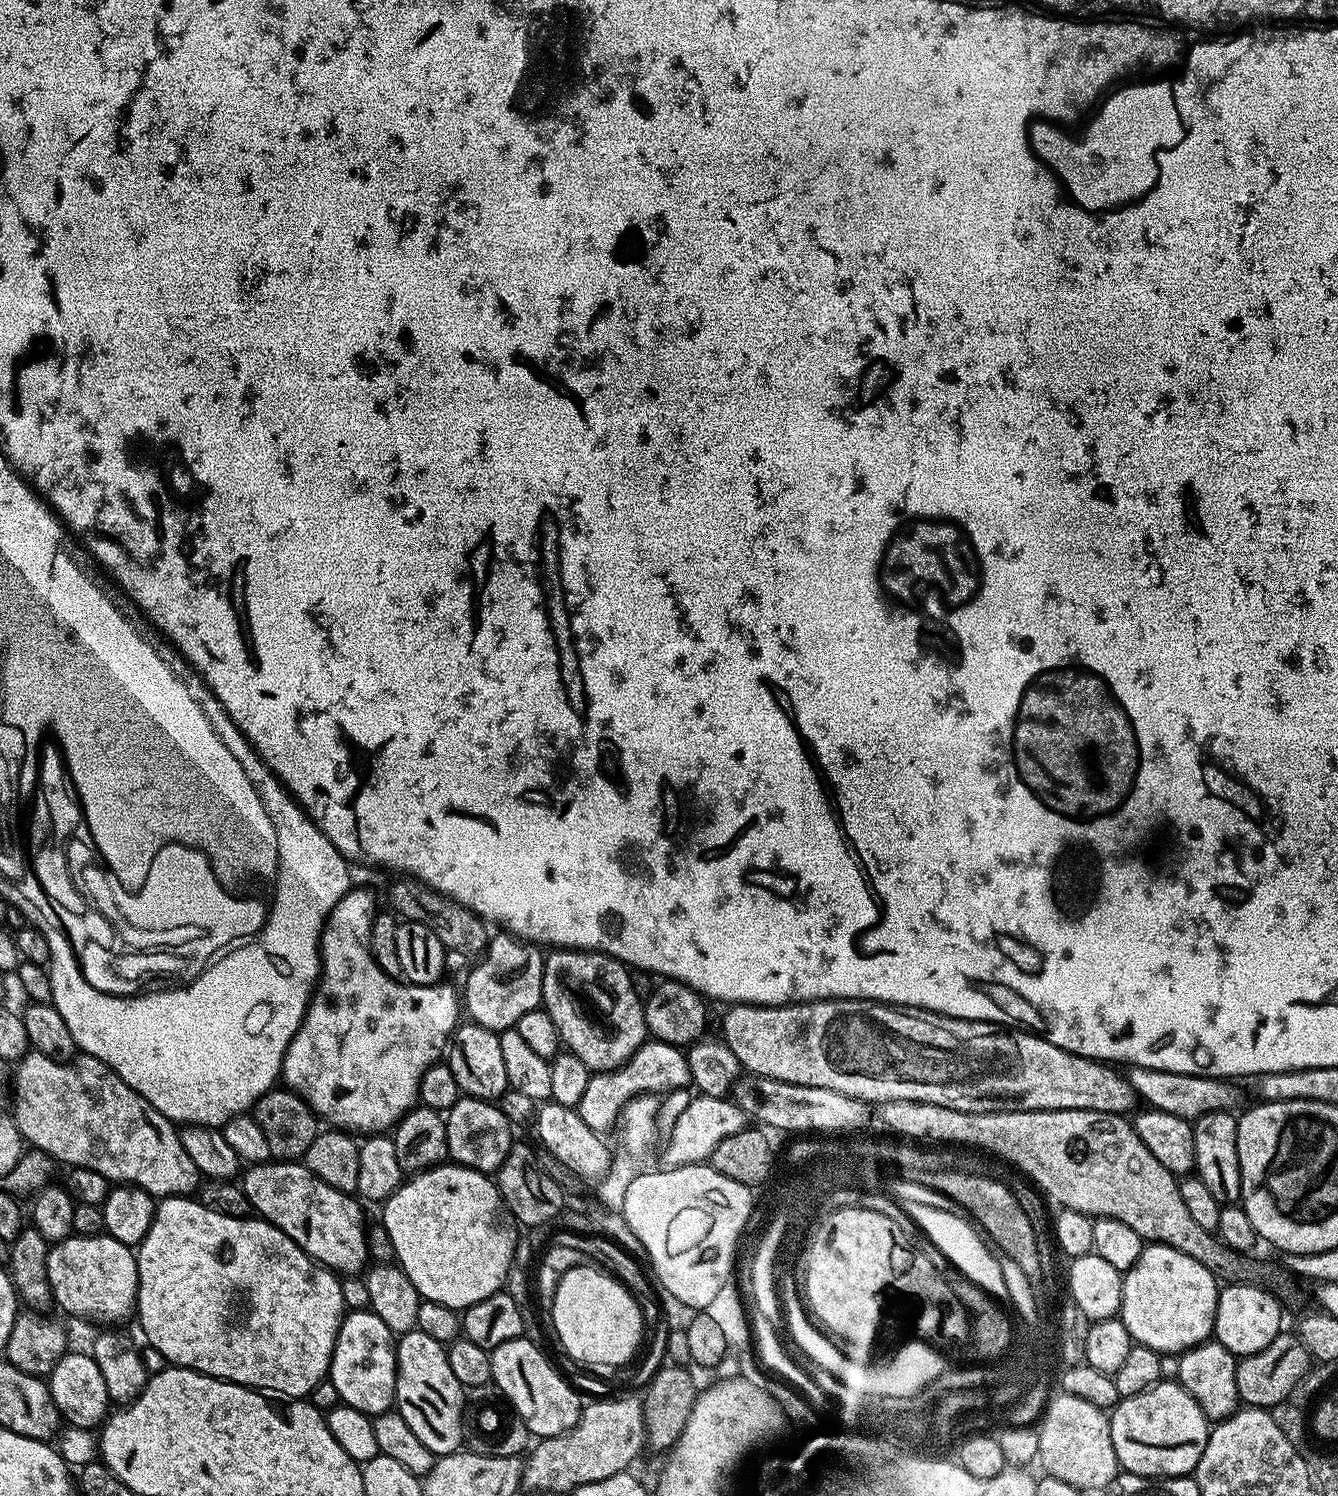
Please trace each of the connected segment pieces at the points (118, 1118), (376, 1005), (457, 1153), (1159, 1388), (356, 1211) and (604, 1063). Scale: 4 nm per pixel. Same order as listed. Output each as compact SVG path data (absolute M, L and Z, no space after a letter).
M35 1050L29 1051L19 1061L20 1073L16 1078L14 1076L14 1090L16 1086L16 1096L20 1101L16 1104L14 1119L21 1137L33 1149L40 1149L61 1165L98 1170L98 1174L105 1176L109 1182L141 1188L153 1198L191 1197L201 1187L202 1177L198 1166L194 1166L190 1154L186 1154L182 1146L177 1125L148 1105L133 1088L122 1082L122 1078L118 1078L115 1070L108 1068L101 1060L88 1058L83 1062L85 1064L59 1064Z
M320 948L320 962L322 971L318 976L318 983L315 985L311 999L307 1004L307 1012L304 1021L300 1023L300 1029L294 1034L294 1038L288 1043L288 1049L284 1055L282 1067L282 1080L285 1085L296 1095L302 1097L309 1108L316 1113L321 1121L329 1120L329 1125L340 1130L347 1130L349 1133L364 1132L363 1134L380 1134L385 1130L395 1129L400 1119L405 1114L417 1107L420 1095L420 1083L422 1074L432 1067L445 1055L450 1043L450 1037L458 1027L456 1015L461 1015L462 1004L458 999L458 992L448 985L448 982L438 984L409 984L401 982L395 975L387 976L381 965L377 964L336 964L336 948Z
M464 1096L446 1113L448 1160L454 1164L461 1164L463 1168L473 1168L476 1172L499 1173L502 1162L508 1157L508 1151L514 1143L512 1132L514 1125L495 1103Z
M1161 1382L1155 1384L1153 1388L1147 1388L1142 1394L1134 1394L1133 1396L1125 1396L1115 1408L1111 1409L1108 1425L1110 1426L1110 1438L1114 1442L1114 1454L1116 1455L1117 1465L1125 1472L1133 1472L1136 1476L1146 1476L1149 1478L1167 1478L1169 1476L1186 1476L1195 1473L1198 1462L1202 1458L1202 1450L1206 1450L1206 1442L1210 1431L1210 1421L1204 1415L1204 1411L1198 1406L1198 1402L1194 1402L1194 1398L1187 1392L1179 1382Z
M269 1162L253 1164L243 1173L242 1187L257 1217L263 1218L282 1230L317 1264L347 1278L363 1273L368 1260L368 1232L364 1229L364 1212L361 1201L347 1192L326 1186L309 1168L300 1162Z
M604 952L549 953L542 977L542 1007L558 1030L561 1045L574 1053L589 1072L615 1072L649 1039L644 1005L634 994L631 971Z

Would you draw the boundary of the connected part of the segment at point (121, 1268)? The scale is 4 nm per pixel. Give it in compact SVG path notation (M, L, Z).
M99 1236L66 1237L55 1241L48 1250L48 1281L55 1307L93 1320L100 1326L116 1326L119 1320L133 1315L138 1294L138 1266L135 1251L114 1237Z

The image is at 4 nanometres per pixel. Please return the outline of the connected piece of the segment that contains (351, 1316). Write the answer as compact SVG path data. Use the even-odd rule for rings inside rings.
M371 1310L367 1312L349 1311L344 1321L340 1323L340 1333L336 1339L336 1345L332 1351L332 1367L330 1379L334 1390L338 1390L341 1401L350 1405L354 1410L365 1412L373 1418L381 1416L383 1412L389 1411L396 1402L396 1346L394 1333L374 1314Z

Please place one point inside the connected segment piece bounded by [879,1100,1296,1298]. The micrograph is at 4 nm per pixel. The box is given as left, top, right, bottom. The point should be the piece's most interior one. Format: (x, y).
(1095, 1163)

